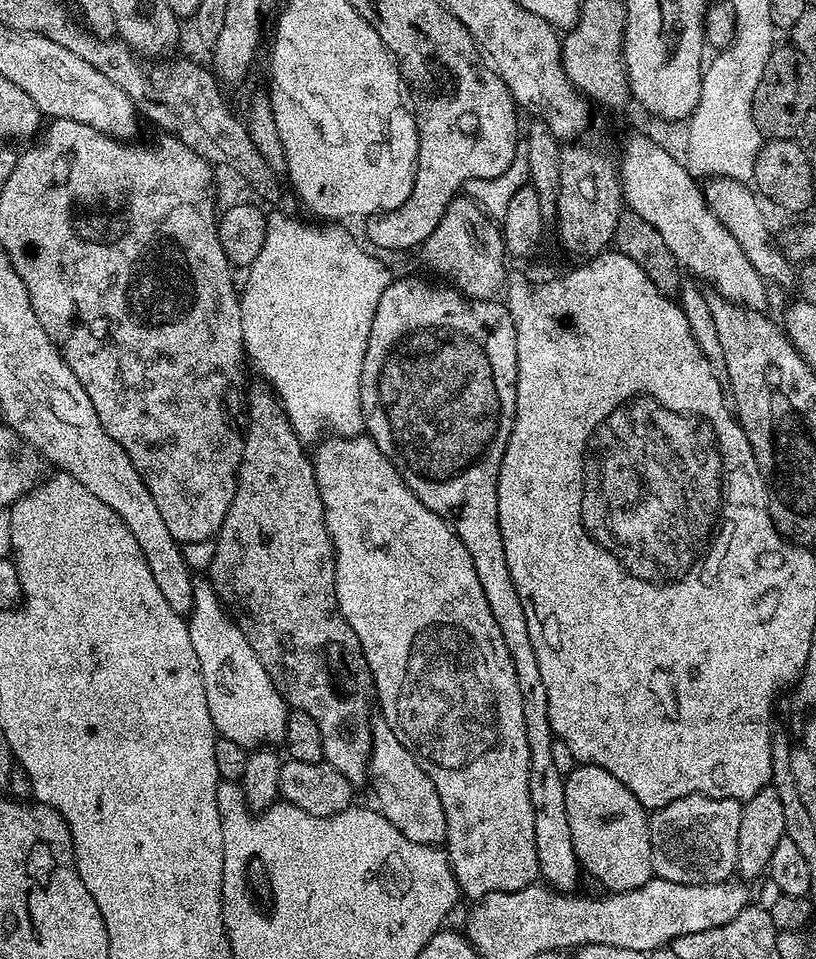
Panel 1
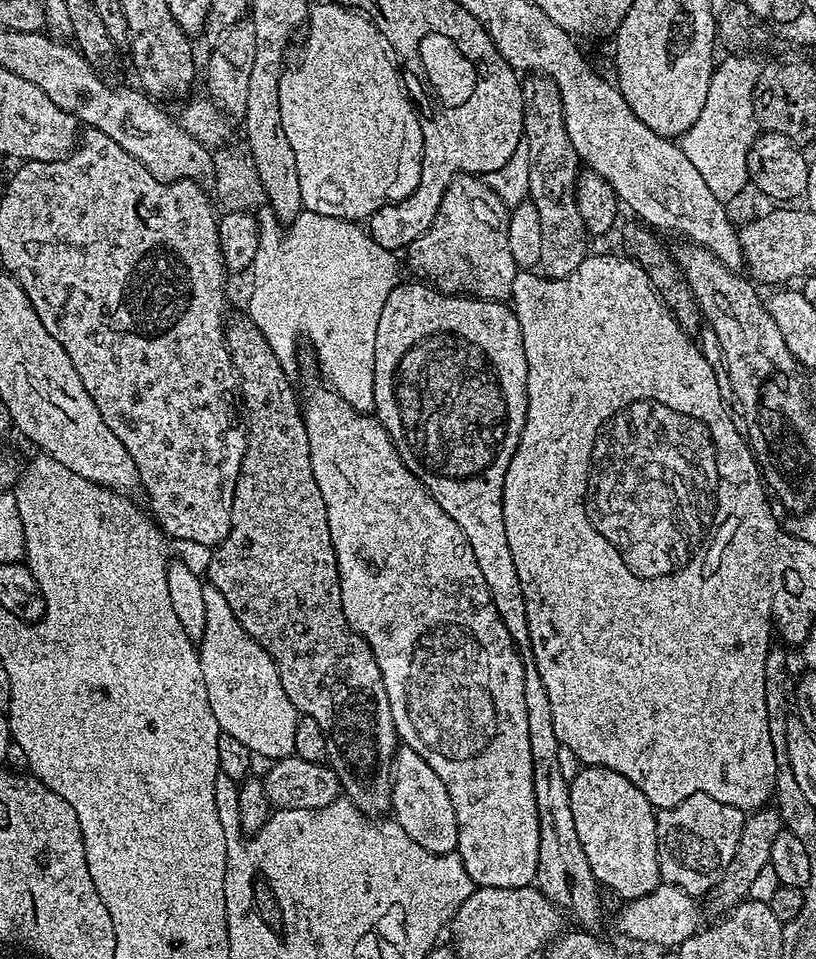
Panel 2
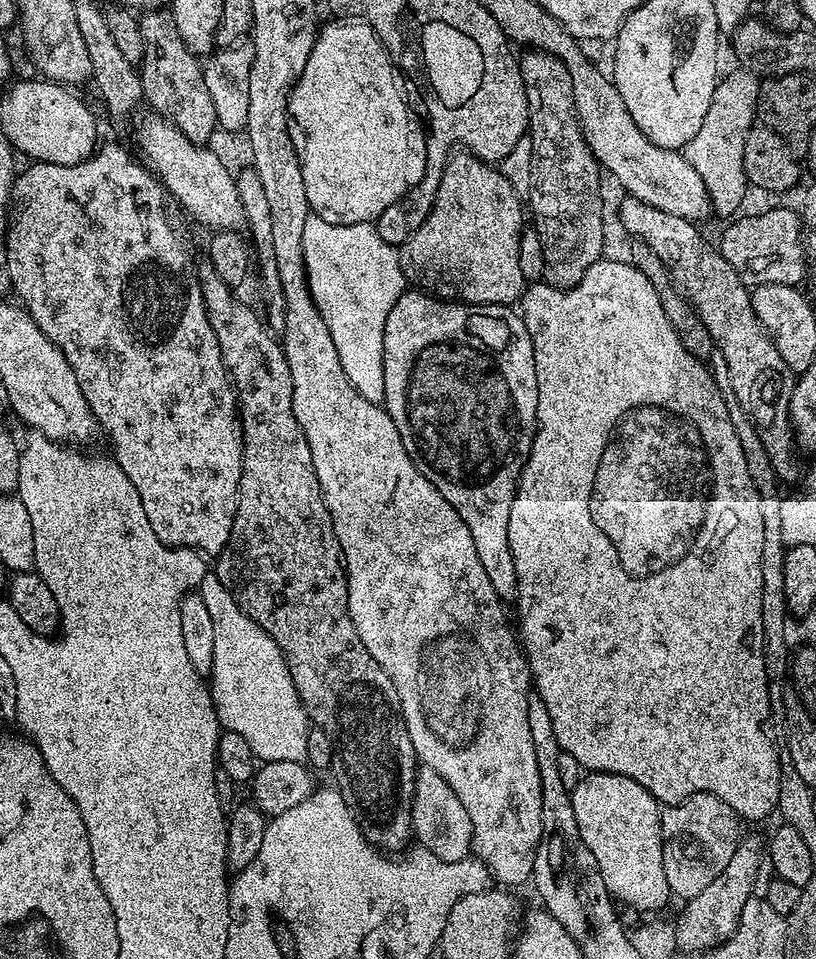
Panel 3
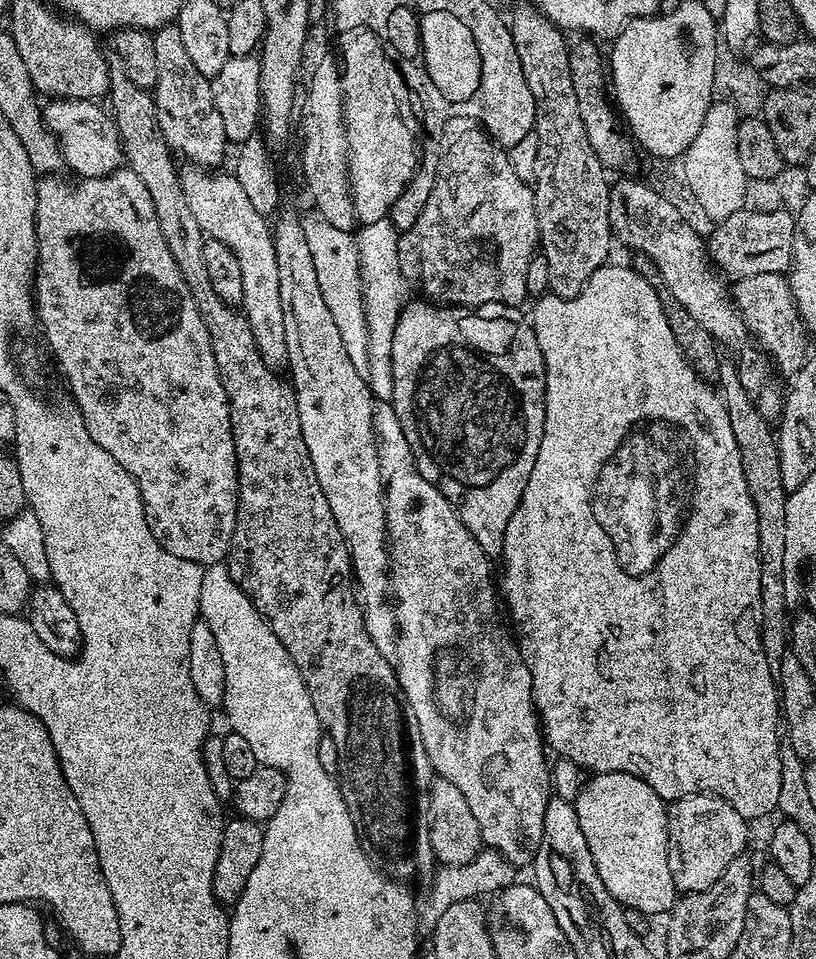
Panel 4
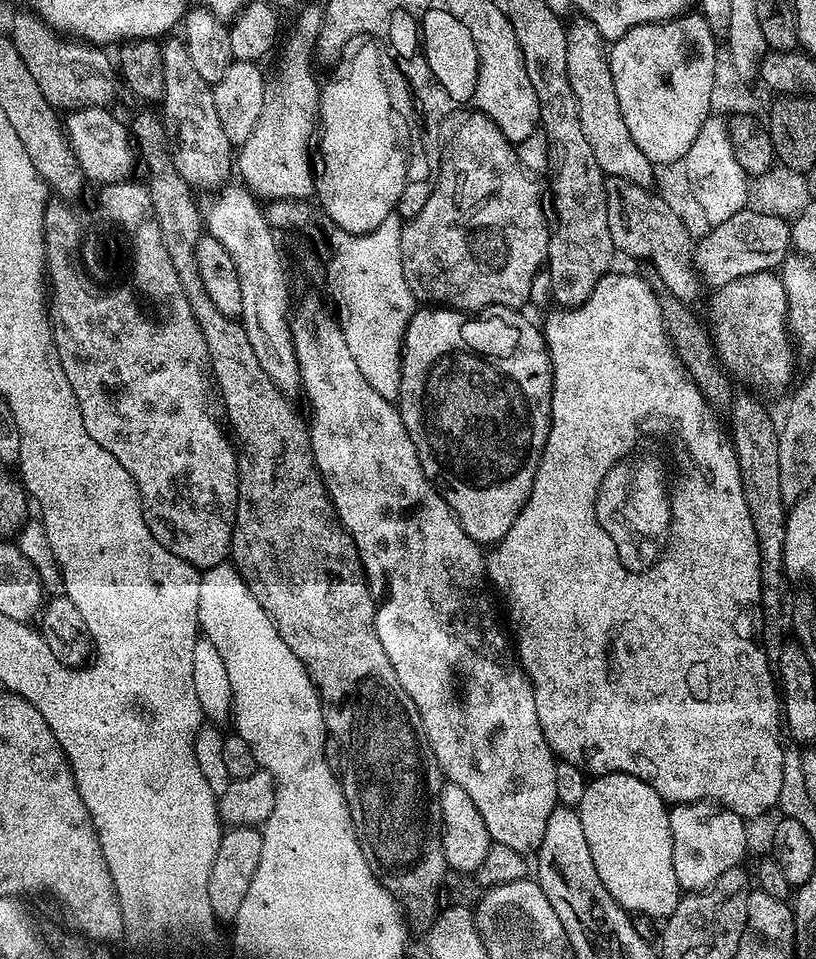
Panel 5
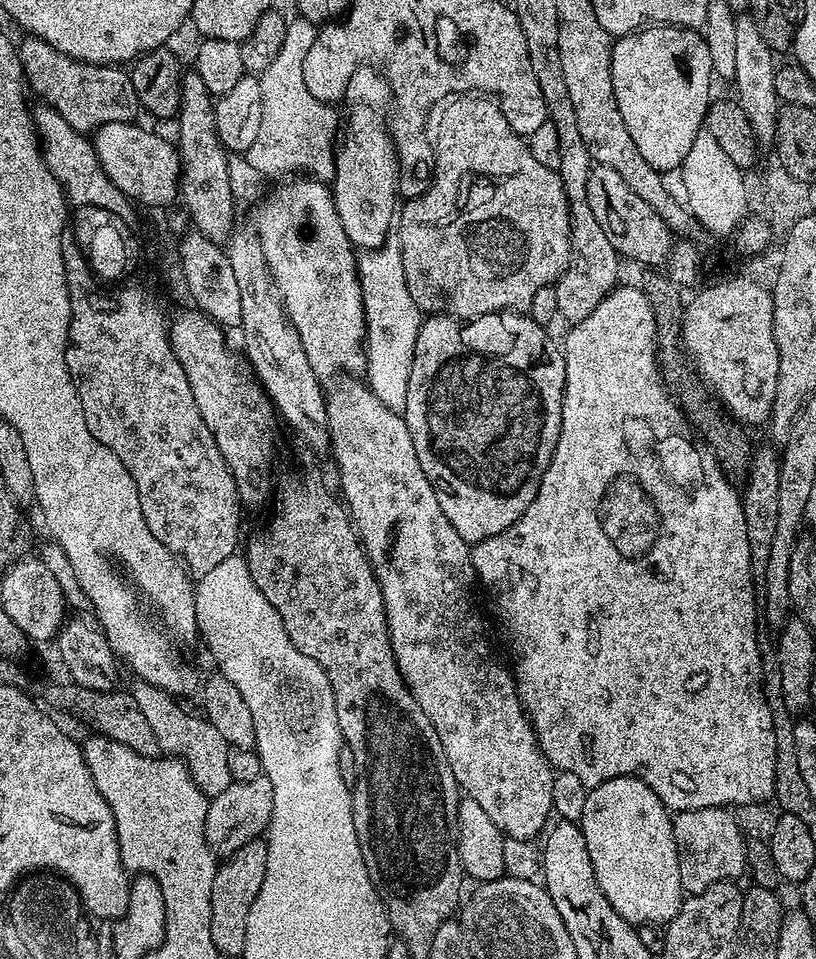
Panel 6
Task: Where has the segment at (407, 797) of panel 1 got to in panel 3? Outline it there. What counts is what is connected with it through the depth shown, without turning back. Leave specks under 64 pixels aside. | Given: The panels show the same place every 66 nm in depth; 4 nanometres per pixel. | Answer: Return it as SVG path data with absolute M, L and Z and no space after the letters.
M421 767L416 773L416 789L412 795L412 832L418 841L419 847L430 850L434 860L458 862L459 860L469 859L472 852L470 814L466 814L462 802L458 802L458 794L454 794L454 790L450 790L450 786L442 778L442 774L425 767Z

